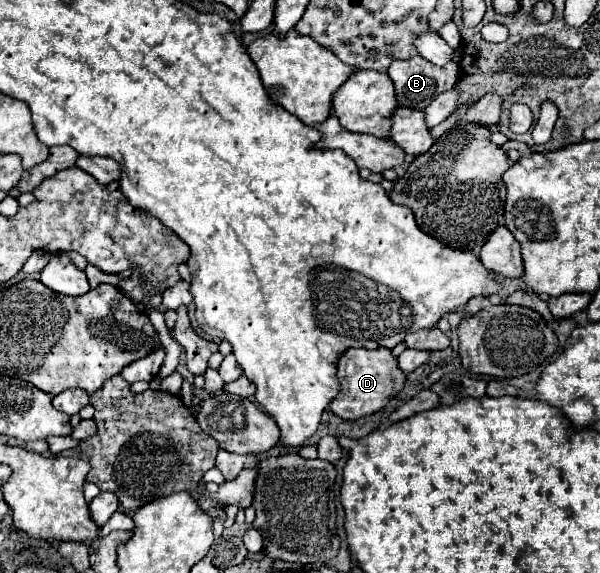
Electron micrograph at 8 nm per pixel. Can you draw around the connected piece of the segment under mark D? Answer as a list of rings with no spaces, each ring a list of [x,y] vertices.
[[[390,348],[346,350],[338,360],[338,376],[342,378],[342,386],[338,396],[330,402],[330,410],[344,420],[356,420],[382,410],[402,390],[406,382],[406,374],[398,368],[398,360],[390,352]]]

